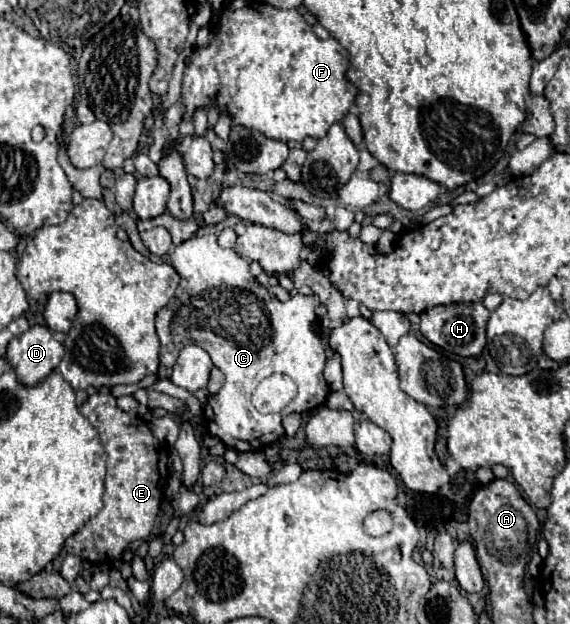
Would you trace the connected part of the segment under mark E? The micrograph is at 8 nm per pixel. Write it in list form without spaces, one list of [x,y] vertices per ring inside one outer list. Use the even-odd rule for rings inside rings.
[[[97,392],[87,398],[79,412],[91,422],[99,432],[101,444],[107,452],[107,476],[105,476],[105,494],[103,510],[91,518],[83,530],[73,534],[65,542],[67,554],[79,556],[89,562],[97,562],[97,556],[117,558],[127,544],[147,538],[151,534],[155,516],[165,499],[165,489],[170,472],[168,470],[168,453],[162,450],[158,442],[155,450],[155,438],[147,424],[141,418],[133,418],[127,412],[119,410],[115,398],[107,392]]]

